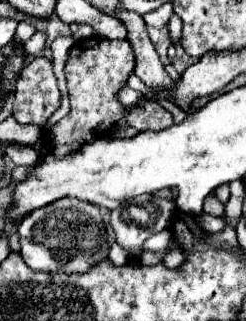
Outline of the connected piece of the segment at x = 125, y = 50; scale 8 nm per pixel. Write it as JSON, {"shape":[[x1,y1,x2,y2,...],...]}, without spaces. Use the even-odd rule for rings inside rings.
{"shape":[[90,37,84,41,76,41,68,53,68,61,64,65,64,73,68,79,68,95,70,95,70,113,54,125,50,133,44,133,44,141,48,147,58,147,64,143,80,141,92,143,98,137,106,135,106,131,120,119,128,119,128,125,136,131,160,131,174,125,172,113,166,111,158,101,140,101,136,107,124,107,118,101,118,89,128,83,130,73,134,71,134,51,128,41,110,41,104,37]]}

